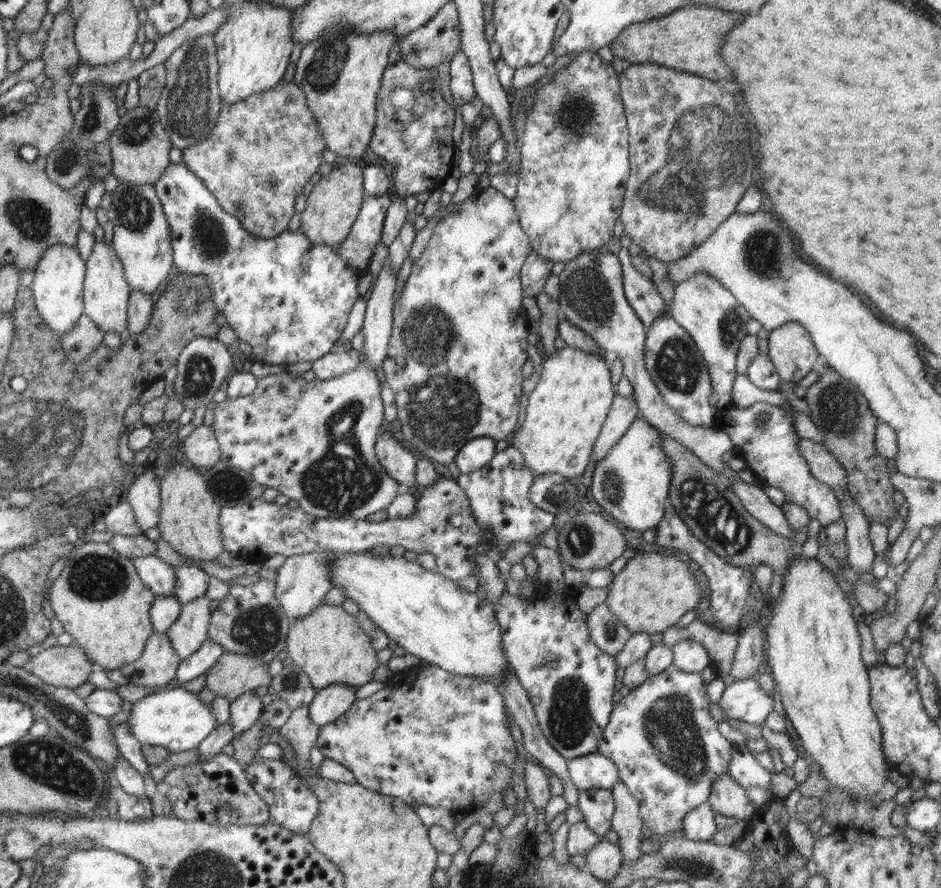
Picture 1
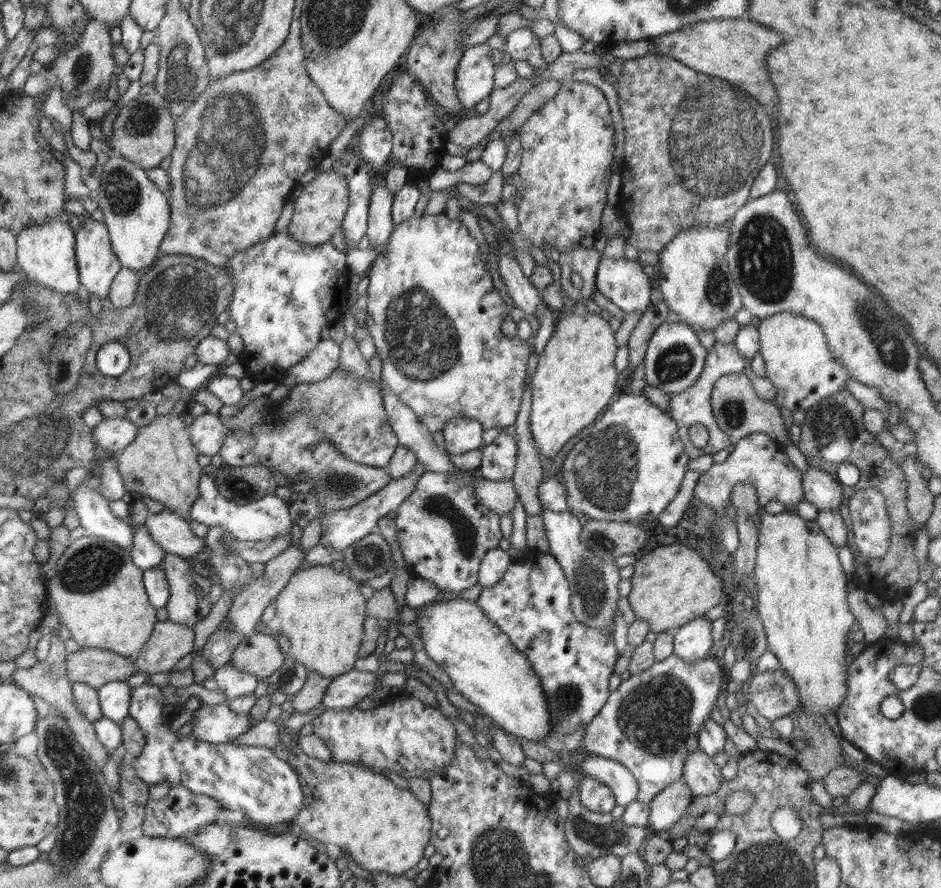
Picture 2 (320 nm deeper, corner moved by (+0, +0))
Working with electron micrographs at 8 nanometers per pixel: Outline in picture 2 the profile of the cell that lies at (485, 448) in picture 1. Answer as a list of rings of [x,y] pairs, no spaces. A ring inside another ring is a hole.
[[[471,418],[448,419],[441,431],[444,436],[444,448],[449,454],[461,455],[478,449],[482,444],[482,425]]]

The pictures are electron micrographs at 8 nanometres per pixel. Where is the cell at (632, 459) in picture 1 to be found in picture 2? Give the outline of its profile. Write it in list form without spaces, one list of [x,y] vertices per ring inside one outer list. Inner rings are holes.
[[[619,392],[599,418],[590,425],[590,432],[576,442],[562,462],[561,473],[569,510],[584,512],[594,520],[614,520],[638,525],[652,522],[664,512],[682,484],[690,458],[677,433],[677,424],[643,395]]]

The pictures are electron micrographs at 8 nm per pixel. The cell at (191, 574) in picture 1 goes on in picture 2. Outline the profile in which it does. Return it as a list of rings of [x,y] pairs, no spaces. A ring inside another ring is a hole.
[[[146,525],[133,527],[132,544],[128,551],[133,563],[143,571],[152,567],[159,567],[163,556],[166,554],[165,550],[152,540]]]

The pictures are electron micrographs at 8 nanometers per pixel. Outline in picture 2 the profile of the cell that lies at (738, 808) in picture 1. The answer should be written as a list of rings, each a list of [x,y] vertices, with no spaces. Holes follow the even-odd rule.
[[[698,748],[684,759],[682,781],[687,784],[694,797],[710,796],[720,790],[720,783],[724,780],[720,770],[713,758]]]

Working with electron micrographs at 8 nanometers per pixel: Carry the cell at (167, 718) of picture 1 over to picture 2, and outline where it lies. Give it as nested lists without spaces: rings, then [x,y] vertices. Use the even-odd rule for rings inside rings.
[[[226,701],[216,706],[203,703],[197,711],[194,711],[193,719],[190,719],[190,723],[193,723],[191,736],[219,745],[230,743],[248,733],[252,728],[248,715],[232,711]]]

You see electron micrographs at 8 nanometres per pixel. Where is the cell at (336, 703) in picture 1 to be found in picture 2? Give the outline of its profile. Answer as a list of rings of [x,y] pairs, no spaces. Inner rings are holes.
[[[360,666],[338,677],[334,677],[324,697],[322,704],[328,710],[340,710],[356,707],[364,697],[368,697],[379,686],[378,674],[367,672]]]

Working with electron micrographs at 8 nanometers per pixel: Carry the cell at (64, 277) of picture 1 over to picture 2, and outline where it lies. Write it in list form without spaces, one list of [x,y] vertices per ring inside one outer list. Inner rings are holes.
[[[50,218],[44,224],[28,226],[16,238],[17,263],[27,281],[55,290],[62,295],[72,294],[80,288],[76,262],[76,236],[63,219]]]

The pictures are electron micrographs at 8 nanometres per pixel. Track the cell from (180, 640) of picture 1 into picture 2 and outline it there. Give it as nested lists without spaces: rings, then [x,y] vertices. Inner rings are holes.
[[[166,553],[159,564],[169,584],[168,620],[193,628],[211,609],[211,581],[188,560]]]

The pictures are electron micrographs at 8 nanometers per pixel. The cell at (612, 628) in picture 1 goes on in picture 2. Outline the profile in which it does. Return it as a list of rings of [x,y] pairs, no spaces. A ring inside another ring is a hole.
[[[542,507],[546,538],[549,542],[549,552],[554,555],[558,564],[562,567],[568,584],[570,585],[571,609],[578,622],[591,627],[599,628],[605,636],[614,632],[614,616],[616,616],[618,595],[618,582],[621,581],[619,568],[613,562],[606,562],[596,556],[580,540],[582,524],[570,510],[553,511],[548,507]]]

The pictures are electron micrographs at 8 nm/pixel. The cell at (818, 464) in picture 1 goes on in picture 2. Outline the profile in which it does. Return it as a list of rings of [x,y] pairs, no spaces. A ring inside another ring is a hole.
[[[732,373],[718,378],[711,392],[710,402],[717,425],[727,434],[729,442],[736,443],[752,433],[770,435],[782,447],[784,442],[791,441],[779,407],[774,402],[761,399],[746,375]]]

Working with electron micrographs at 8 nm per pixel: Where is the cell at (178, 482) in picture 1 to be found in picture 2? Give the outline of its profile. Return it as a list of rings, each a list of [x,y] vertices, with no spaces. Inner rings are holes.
[[[170,412],[156,415],[146,426],[138,427],[135,439],[115,455],[125,489],[132,497],[149,496],[174,510],[182,518],[189,516],[192,503],[200,496],[199,480],[207,472],[198,465],[187,422]]]

